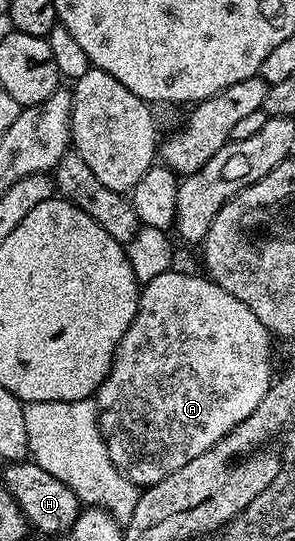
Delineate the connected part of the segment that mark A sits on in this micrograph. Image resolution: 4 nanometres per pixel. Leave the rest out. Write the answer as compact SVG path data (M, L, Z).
M174 268L163 272L163 276L155 276L155 280L146 282L140 287L135 320L131 320L131 328L127 328L115 352L109 375L103 380L103 384L97 389L95 395L97 427L101 429L101 435L107 444L107 452L115 468L119 468L136 486L142 488L154 486L171 472L183 468L183 464L191 464L195 456L203 456L207 448L211 448L219 440L223 440L227 432L243 424L243 420L247 420L247 416L251 416L251 412L259 408L259 400L263 400L263 396L268 392L275 378L273 366L269 363L269 341L271 341L269 329L259 320L259 316L255 316L255 312L251 312L251 308L247 308L247 304L243 304L243 300L235 300L231 292L223 292L219 284L210 282L208 277L198 274L184 274L180 268Z

